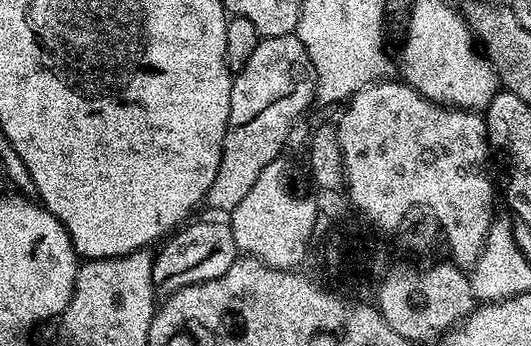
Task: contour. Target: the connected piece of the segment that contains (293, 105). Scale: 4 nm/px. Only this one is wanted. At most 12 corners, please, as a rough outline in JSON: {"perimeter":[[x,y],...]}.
{"perimeter":[[300,39],[235,73],[207,207],[231,214],[318,96]]}

